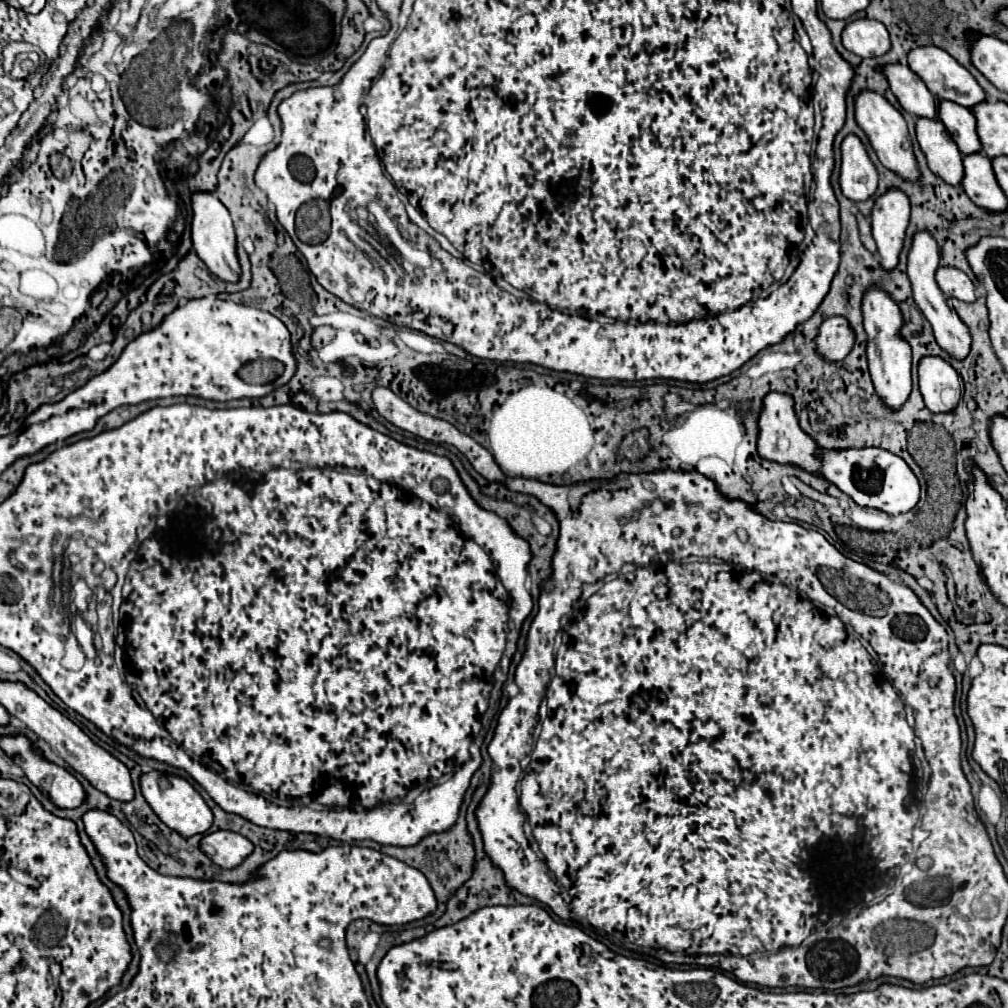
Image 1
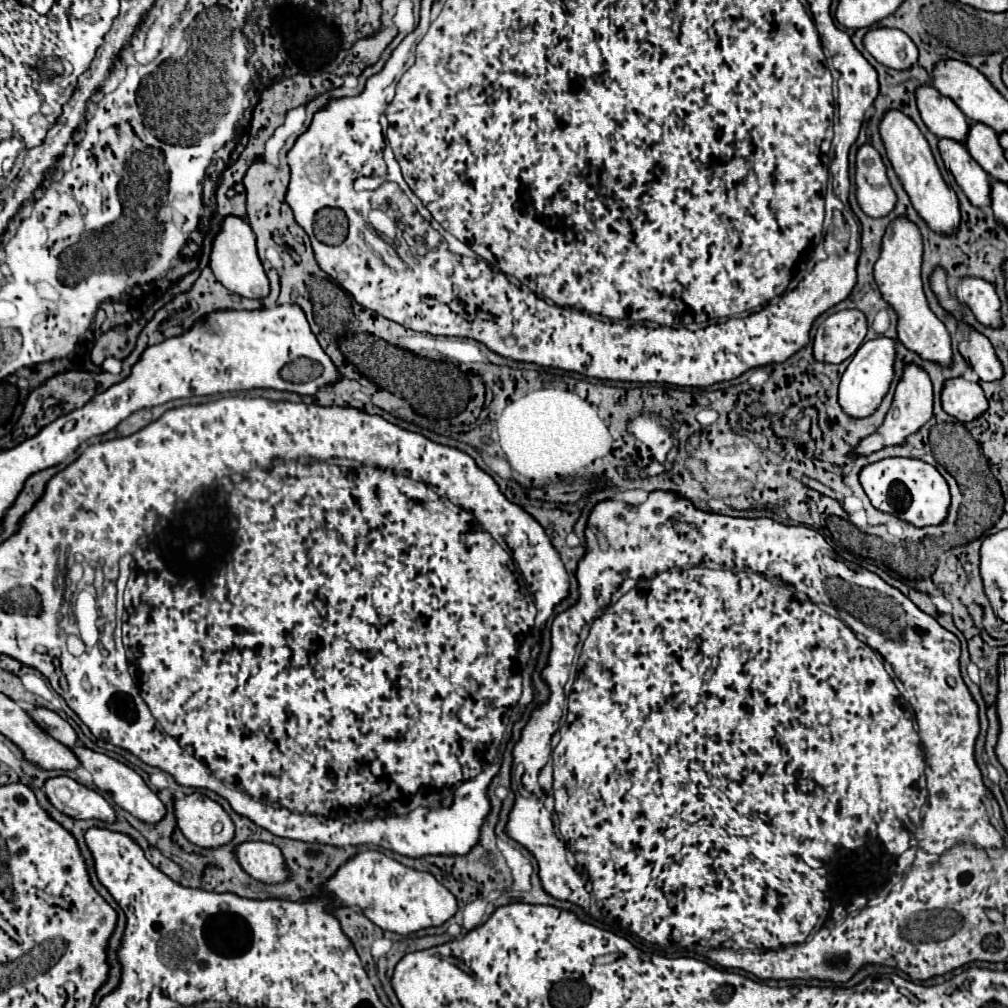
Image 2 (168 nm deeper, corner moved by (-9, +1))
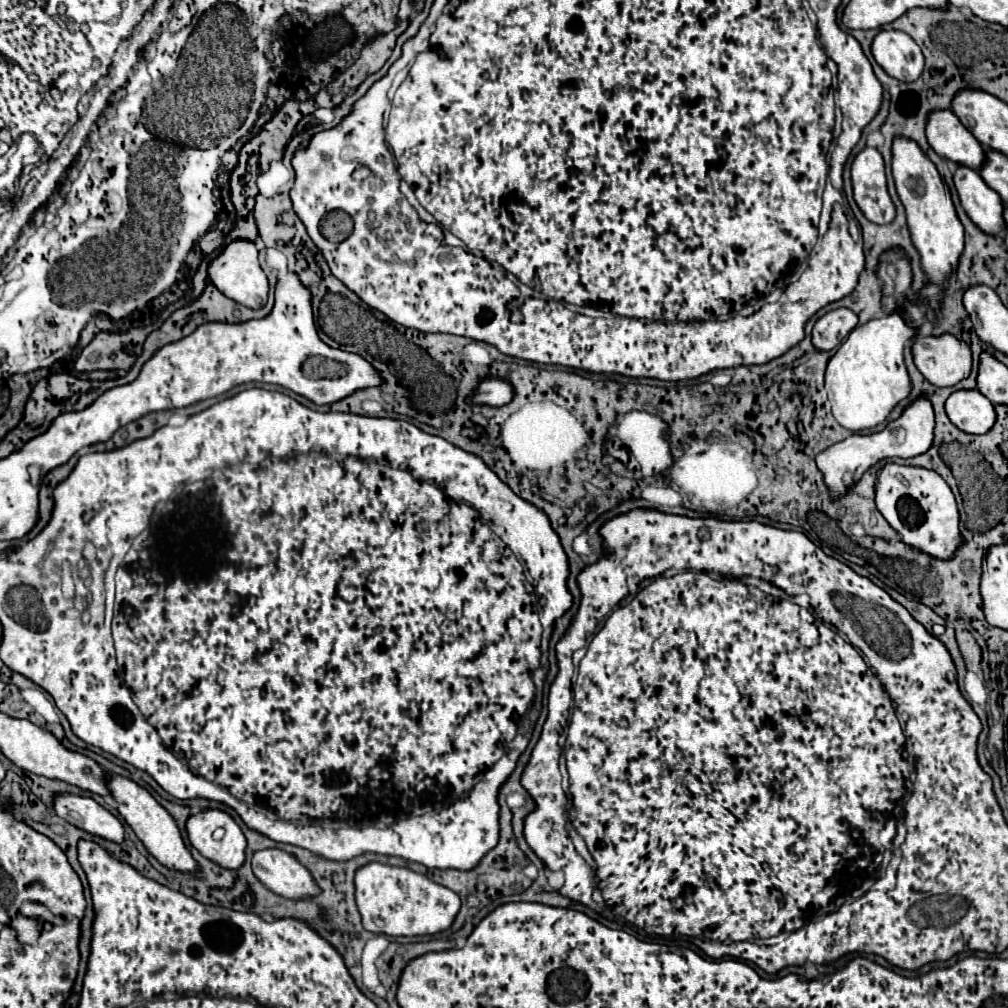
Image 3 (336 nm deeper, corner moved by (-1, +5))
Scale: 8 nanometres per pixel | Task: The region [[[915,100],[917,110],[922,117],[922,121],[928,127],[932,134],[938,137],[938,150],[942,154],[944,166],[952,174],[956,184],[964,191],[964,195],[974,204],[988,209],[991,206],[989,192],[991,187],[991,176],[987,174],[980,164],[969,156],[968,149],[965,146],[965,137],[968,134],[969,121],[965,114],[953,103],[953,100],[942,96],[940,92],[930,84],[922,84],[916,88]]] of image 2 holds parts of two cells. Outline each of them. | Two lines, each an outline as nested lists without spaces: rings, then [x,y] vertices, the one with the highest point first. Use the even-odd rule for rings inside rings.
[[[930,84],[916,88],[915,100],[922,121],[932,134],[965,143],[969,121],[965,114]]]
[[[939,138],[937,144],[945,168],[964,191],[964,195],[974,206],[988,209],[991,206],[989,200],[991,176],[974,161],[972,156],[969,156],[965,143],[950,138]]]

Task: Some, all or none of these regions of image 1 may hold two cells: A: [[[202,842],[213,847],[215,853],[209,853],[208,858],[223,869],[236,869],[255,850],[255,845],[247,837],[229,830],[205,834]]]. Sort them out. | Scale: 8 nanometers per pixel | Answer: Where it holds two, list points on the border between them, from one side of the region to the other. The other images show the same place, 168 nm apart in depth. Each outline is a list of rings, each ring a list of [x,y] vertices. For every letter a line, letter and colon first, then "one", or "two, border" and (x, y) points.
A: one

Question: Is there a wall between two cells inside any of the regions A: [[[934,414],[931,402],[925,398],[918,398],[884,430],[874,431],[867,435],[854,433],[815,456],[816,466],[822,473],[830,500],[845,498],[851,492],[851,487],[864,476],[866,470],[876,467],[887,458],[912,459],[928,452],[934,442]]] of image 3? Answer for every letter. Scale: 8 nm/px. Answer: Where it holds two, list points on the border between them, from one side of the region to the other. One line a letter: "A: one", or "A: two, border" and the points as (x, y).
A: one

